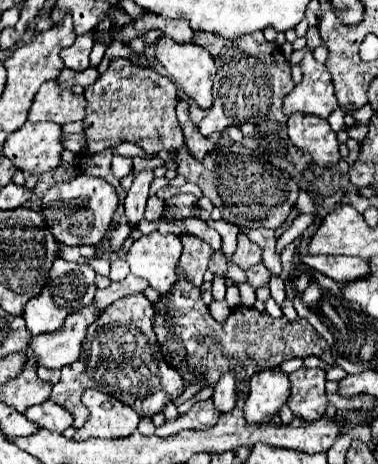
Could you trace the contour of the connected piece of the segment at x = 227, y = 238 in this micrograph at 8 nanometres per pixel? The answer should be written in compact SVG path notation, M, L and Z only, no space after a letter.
M208 219L206 223L220 233L220 237L222 237L222 251L226 253L226 257L230 257L234 253L234 249L236 249L236 235L240 233L240 227L234 225L234 223L228 223L224 219L220 219L220 221Z

